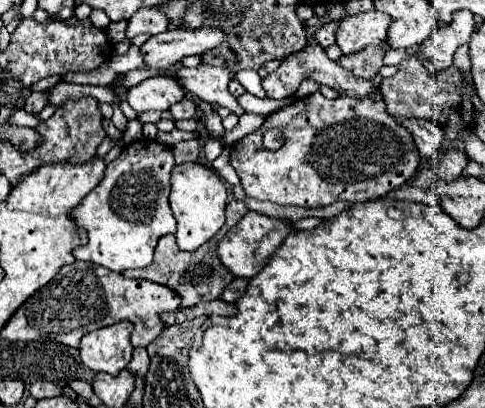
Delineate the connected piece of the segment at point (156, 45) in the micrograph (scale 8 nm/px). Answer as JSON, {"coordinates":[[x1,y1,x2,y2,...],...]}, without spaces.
{"coordinates":[[201,27,201,29,193,29,193,31,169,29,169,31,165,31,165,33,153,35,153,37,141,47,141,53,143,53,143,57,145,57,145,67,125,73,125,79,121,81,121,85,119,85,119,87,113,87,113,89,115,89,115,95,121,99,121,97,127,93,129,87,145,81,147,77,159,75,161,69,167,69,169,65,173,65,175,61,181,61,181,59,187,57,187,55,201,55,201,53,213,49,213,47,219,47,223,41,225,41,225,33,223,33,219,27]]}

